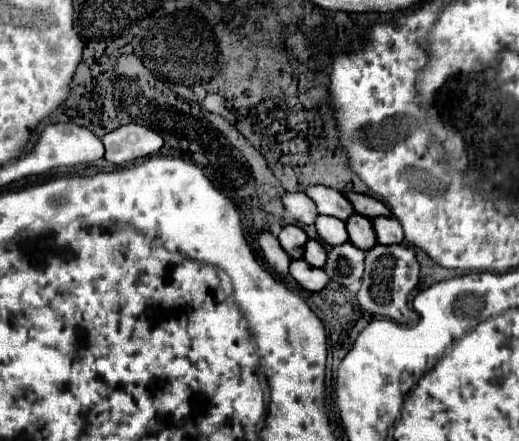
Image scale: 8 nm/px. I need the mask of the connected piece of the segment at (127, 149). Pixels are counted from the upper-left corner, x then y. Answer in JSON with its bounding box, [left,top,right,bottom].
[102,124,162,164]

